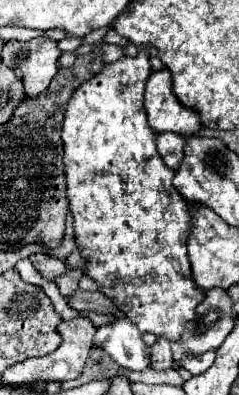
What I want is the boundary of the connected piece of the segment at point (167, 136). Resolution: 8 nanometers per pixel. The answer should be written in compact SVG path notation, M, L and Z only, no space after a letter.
M159 133L157 135L157 149L159 155L163 157L165 165L171 169L179 169L183 161L183 149L185 149L185 139L177 133Z

